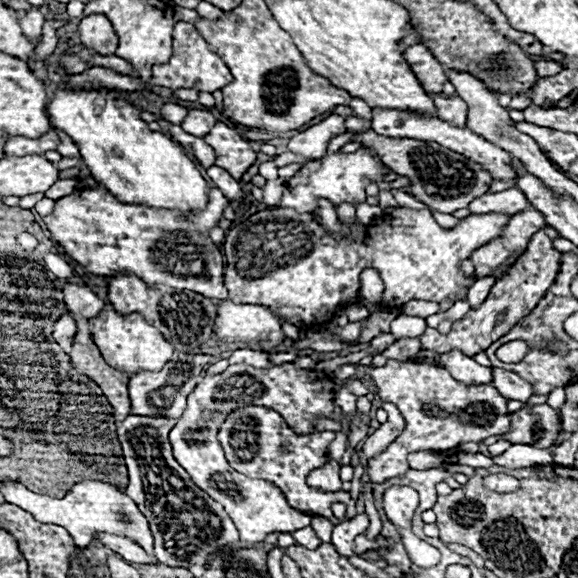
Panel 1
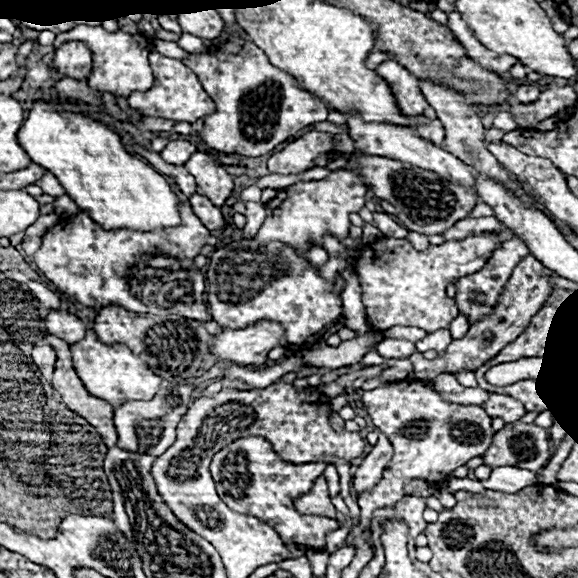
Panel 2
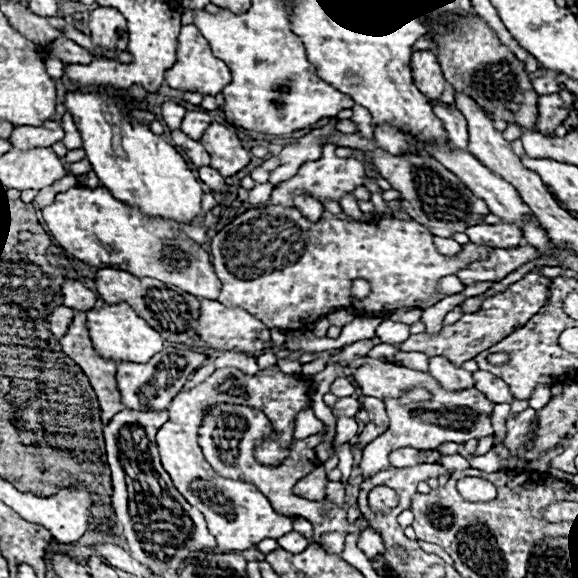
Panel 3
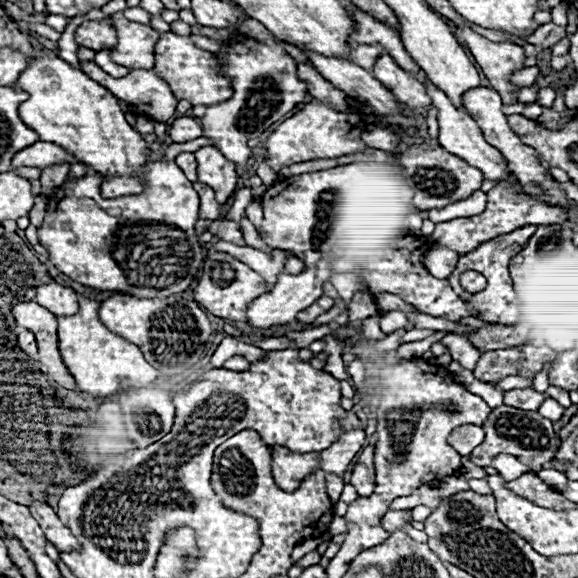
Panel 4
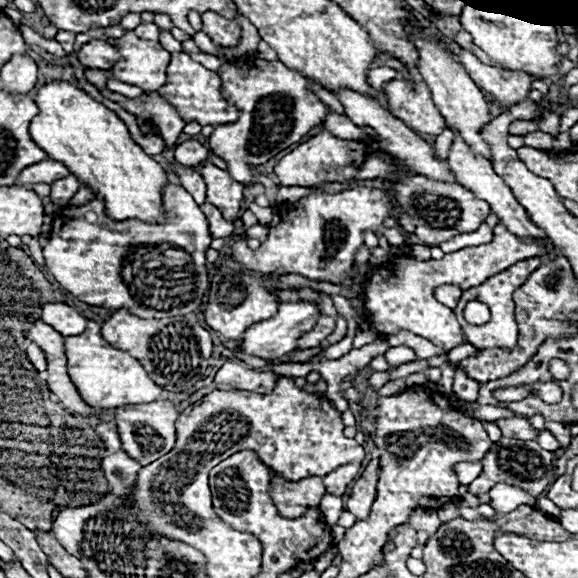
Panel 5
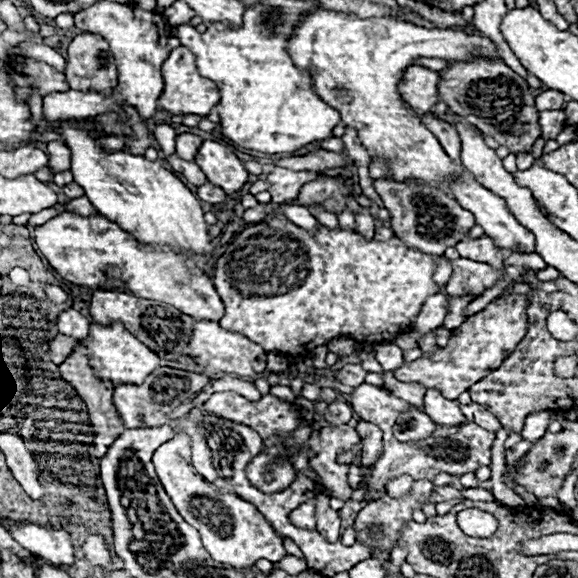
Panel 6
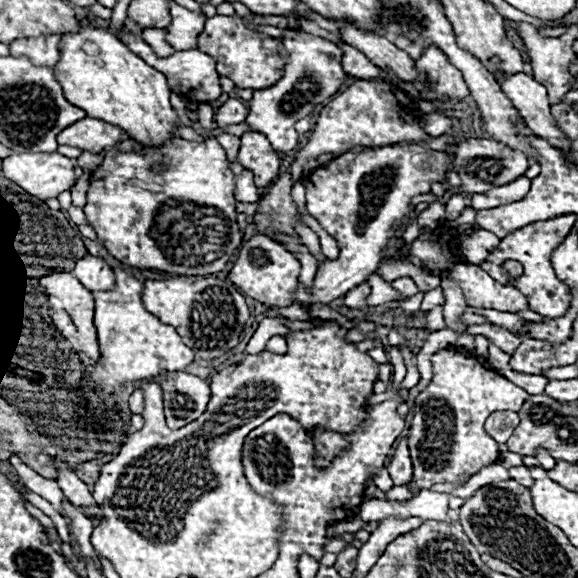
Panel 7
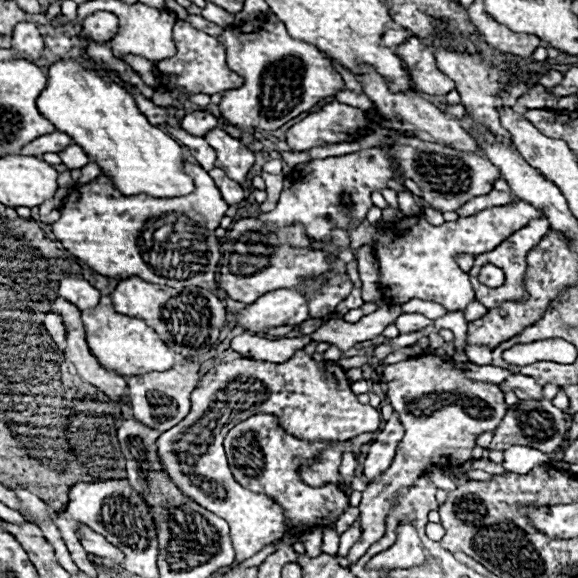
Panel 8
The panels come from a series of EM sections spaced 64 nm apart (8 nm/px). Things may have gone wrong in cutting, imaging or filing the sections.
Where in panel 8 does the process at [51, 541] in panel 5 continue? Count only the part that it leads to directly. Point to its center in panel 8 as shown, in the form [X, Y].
[97, 546]

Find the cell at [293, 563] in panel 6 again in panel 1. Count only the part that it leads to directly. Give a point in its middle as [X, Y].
[307, 537]

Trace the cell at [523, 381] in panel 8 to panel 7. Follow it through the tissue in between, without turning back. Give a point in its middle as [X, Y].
[564, 391]

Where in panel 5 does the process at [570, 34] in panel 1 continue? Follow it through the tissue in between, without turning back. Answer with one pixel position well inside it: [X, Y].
[513, 24]

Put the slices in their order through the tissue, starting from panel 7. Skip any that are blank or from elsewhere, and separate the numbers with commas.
7, 4, 5, 8, 2, 1, 3, 6

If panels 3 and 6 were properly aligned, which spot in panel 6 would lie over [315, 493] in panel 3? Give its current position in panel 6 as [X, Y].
[311, 521]

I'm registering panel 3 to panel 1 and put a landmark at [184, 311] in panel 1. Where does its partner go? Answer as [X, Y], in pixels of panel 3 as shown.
[173, 309]

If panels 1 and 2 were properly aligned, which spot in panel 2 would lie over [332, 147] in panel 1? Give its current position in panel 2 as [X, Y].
[312, 167]

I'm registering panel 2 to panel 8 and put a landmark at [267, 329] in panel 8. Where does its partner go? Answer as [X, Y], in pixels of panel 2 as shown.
[252, 356]

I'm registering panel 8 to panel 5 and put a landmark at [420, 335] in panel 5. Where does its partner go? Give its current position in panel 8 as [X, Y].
[433, 299]

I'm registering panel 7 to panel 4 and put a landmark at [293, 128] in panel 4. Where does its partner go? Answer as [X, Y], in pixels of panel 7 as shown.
[337, 111]

